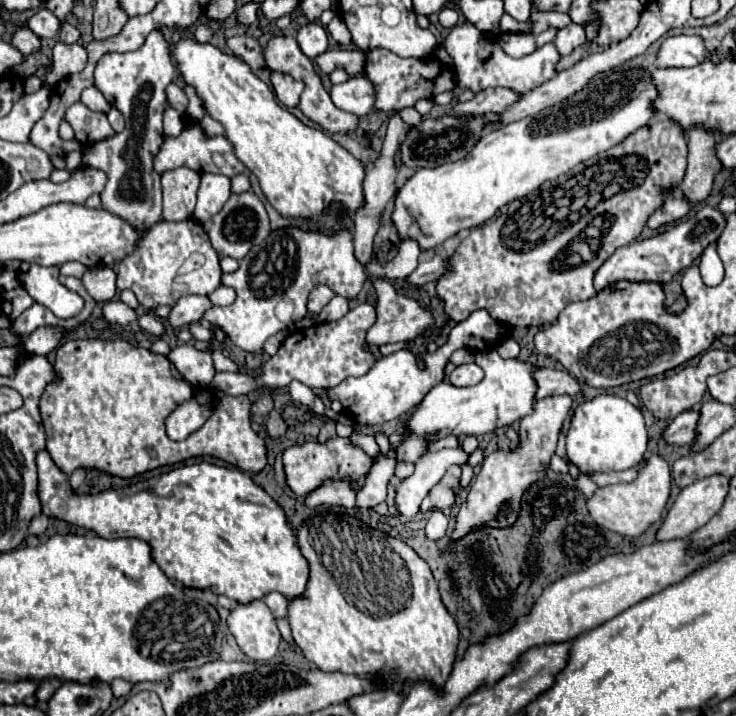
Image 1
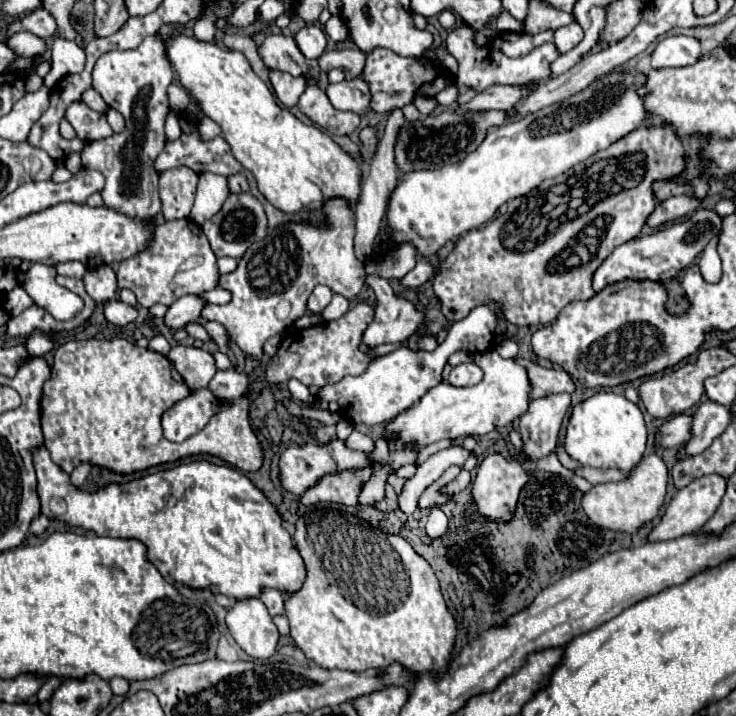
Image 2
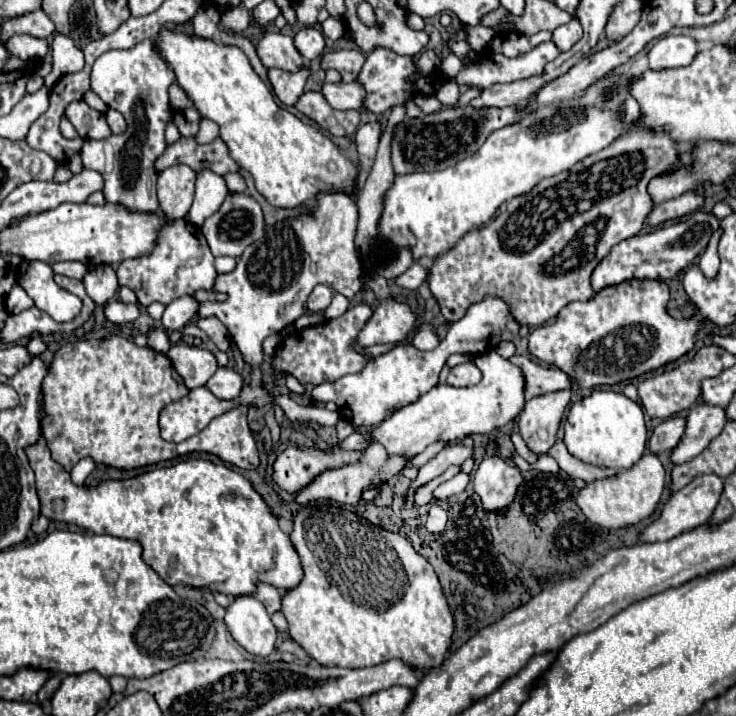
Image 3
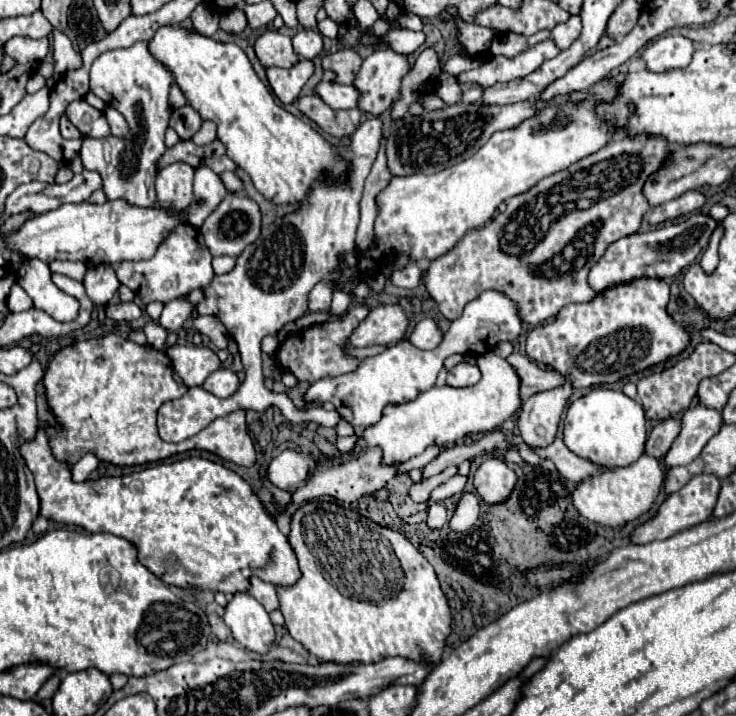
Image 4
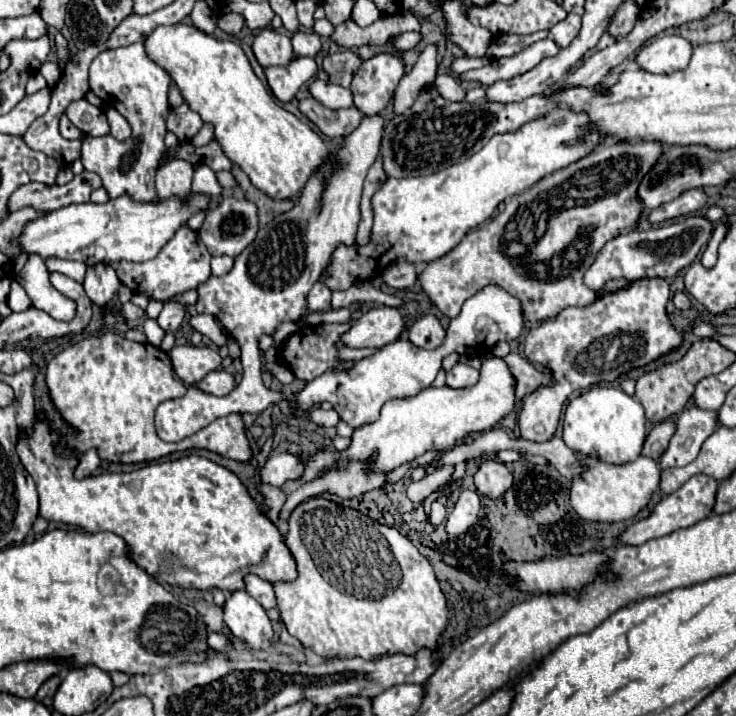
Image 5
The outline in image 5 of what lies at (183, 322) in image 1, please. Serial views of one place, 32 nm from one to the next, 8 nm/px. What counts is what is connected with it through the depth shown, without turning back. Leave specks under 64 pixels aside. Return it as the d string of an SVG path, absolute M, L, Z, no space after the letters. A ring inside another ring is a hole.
M166 302L160 316L156 318L156 322L164 332L176 332L180 328L184 316L186 316L186 306L176 304L176 302Z

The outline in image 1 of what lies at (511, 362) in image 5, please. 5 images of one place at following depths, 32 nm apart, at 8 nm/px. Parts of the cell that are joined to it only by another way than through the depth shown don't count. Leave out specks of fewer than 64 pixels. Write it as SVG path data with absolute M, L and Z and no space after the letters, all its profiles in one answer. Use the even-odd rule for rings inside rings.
M536 368L532 372L532 378L536 380L536 398L546 398L554 394L568 394L568 396L578 396L580 386L576 378L572 378L566 370L552 370L552 368Z

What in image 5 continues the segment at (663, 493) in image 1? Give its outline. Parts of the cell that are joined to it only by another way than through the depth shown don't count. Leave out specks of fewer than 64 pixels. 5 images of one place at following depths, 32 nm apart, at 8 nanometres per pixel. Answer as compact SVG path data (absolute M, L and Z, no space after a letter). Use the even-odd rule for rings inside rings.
M578 456L578 460L588 470L572 478L570 504L586 520L620 522L632 518L648 504L650 496L658 490L660 468L652 458L640 456L628 464L608 464L594 456Z

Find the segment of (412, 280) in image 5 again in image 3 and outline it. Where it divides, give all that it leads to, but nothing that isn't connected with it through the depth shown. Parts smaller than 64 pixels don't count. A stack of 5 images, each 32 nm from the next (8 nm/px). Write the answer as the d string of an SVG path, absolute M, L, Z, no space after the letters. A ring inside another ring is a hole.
M414 262L406 272L402 272L400 276L394 278L394 282L402 288L408 288L408 290L416 290L428 276L428 270L422 268L418 262Z

